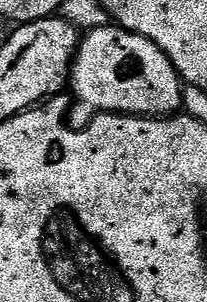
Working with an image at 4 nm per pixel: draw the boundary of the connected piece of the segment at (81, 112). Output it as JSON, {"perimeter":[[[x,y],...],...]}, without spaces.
{"perimeter":[[[114,24],[82,35],[69,79],[69,90],[79,101],[73,114],[82,120],[98,113],[171,116],[183,105],[184,89],[179,74],[157,44]]]}

